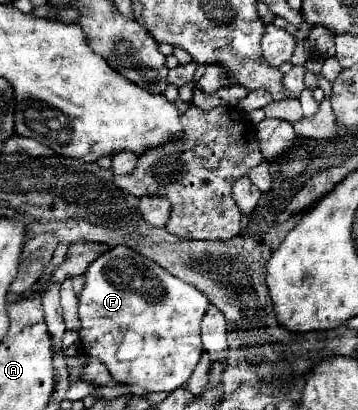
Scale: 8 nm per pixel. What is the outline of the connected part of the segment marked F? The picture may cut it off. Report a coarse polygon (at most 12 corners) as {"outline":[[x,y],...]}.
{"outline":[[131,248],[85,272],[81,348],[173,392],[203,352],[205,294]]}

